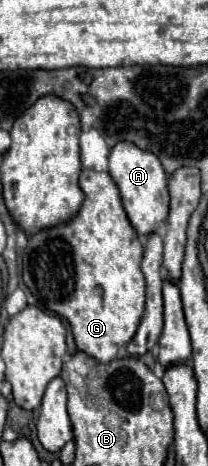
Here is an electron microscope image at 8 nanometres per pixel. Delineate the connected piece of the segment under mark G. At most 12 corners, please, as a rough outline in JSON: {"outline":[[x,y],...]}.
{"outline":[[109,173],[29,237],[23,281],[109,363],[143,315],[143,245]]}

